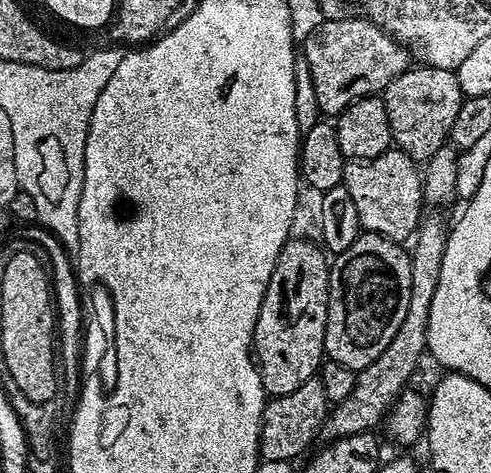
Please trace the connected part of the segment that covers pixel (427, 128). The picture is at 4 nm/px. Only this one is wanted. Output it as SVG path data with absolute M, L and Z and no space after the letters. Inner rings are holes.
M426 66L408 67L407 71L402 72L397 78L393 78L393 82L389 82L389 86L383 89L381 95L385 102L385 114L389 114L389 126L394 147L416 162L430 160L433 154L437 154L437 150L445 147L453 122L457 118L457 110L461 110L465 99L456 73L452 69Z

